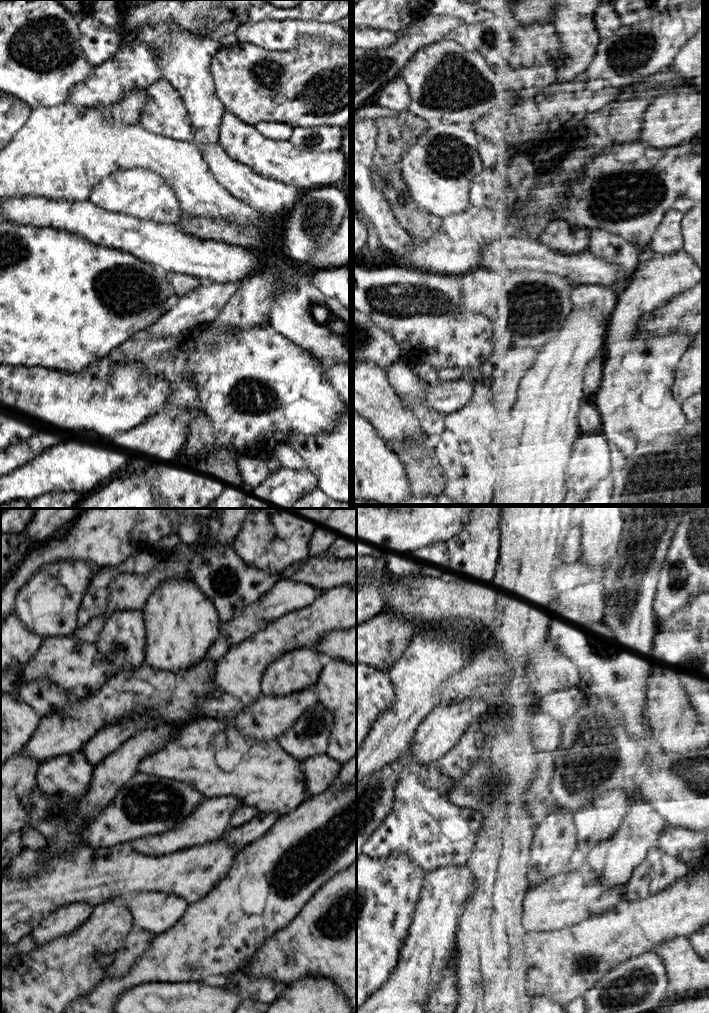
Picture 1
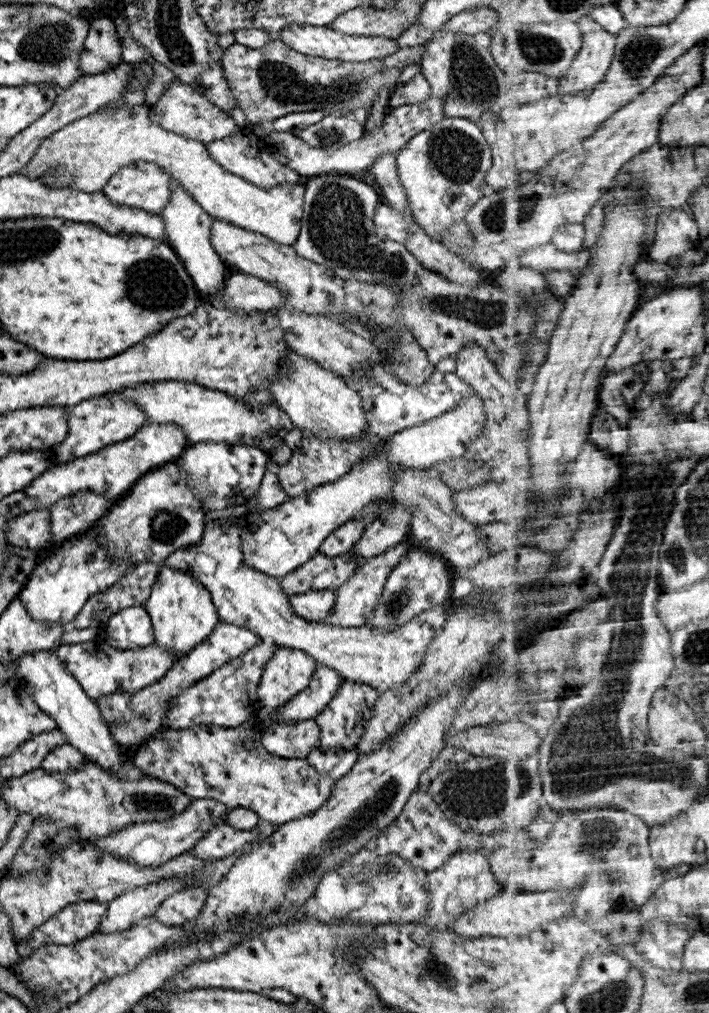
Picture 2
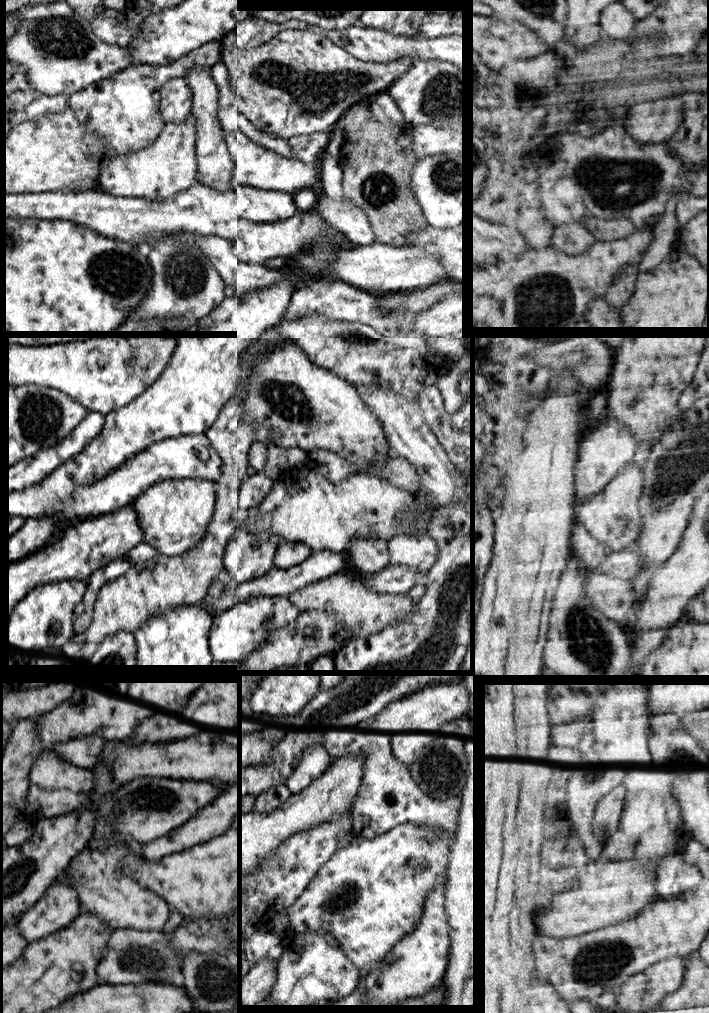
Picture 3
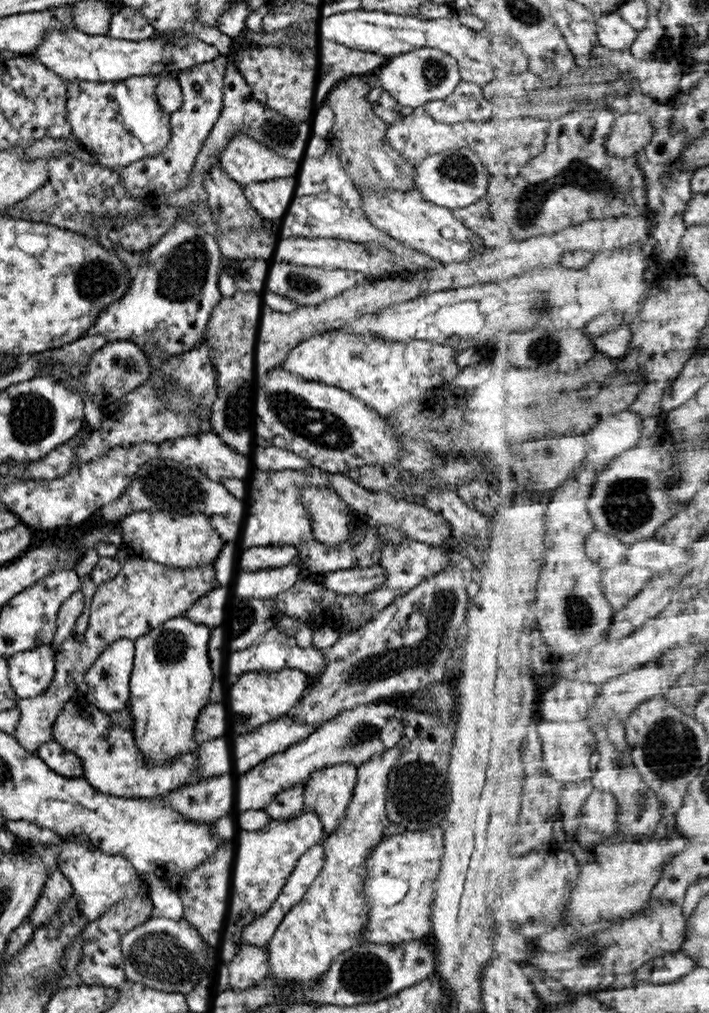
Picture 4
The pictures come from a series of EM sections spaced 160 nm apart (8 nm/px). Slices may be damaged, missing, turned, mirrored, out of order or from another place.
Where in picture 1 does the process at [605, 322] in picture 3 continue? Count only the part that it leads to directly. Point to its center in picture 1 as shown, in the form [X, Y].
[588, 296]

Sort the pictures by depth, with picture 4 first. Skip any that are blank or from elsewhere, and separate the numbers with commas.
4, 3, 1, 2

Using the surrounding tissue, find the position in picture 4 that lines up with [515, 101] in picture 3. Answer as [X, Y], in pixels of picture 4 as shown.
[507, 109]

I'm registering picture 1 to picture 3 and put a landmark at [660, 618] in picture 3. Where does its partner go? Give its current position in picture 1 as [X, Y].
[658, 621]

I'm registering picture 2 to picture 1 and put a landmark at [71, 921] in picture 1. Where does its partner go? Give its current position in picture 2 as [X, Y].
[69, 919]

